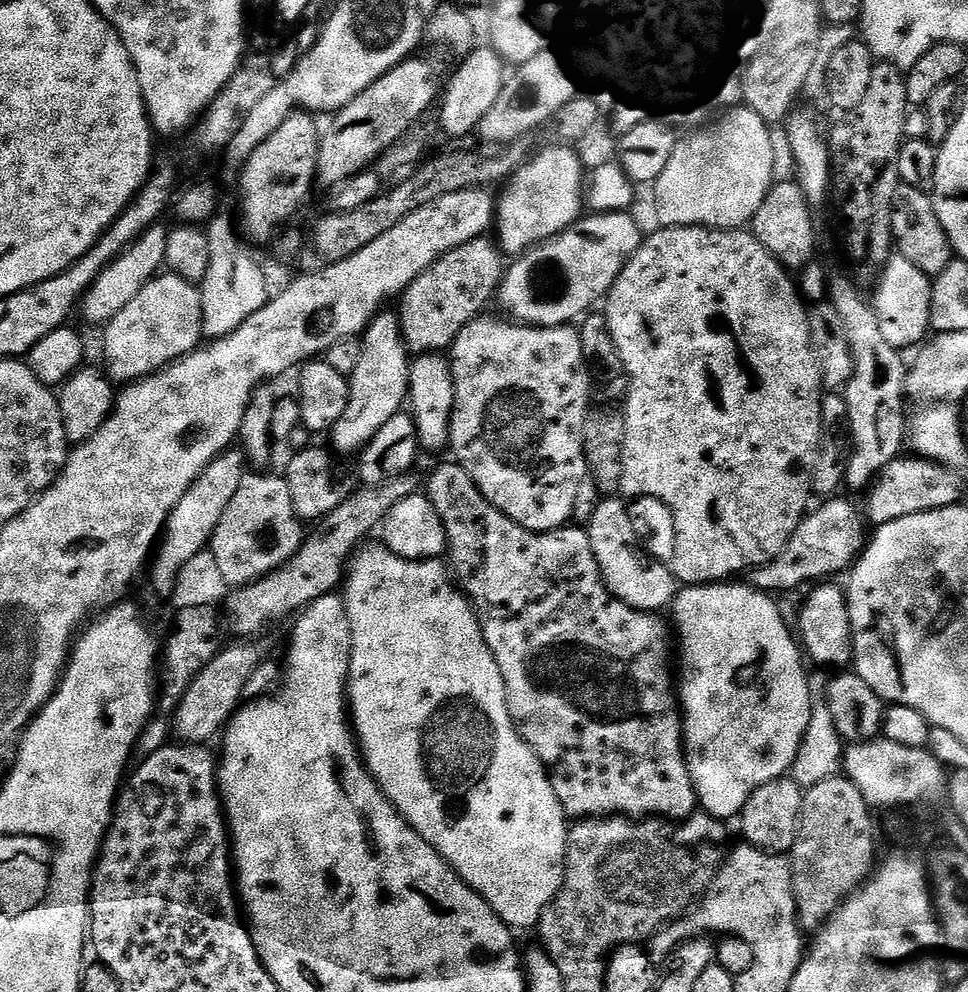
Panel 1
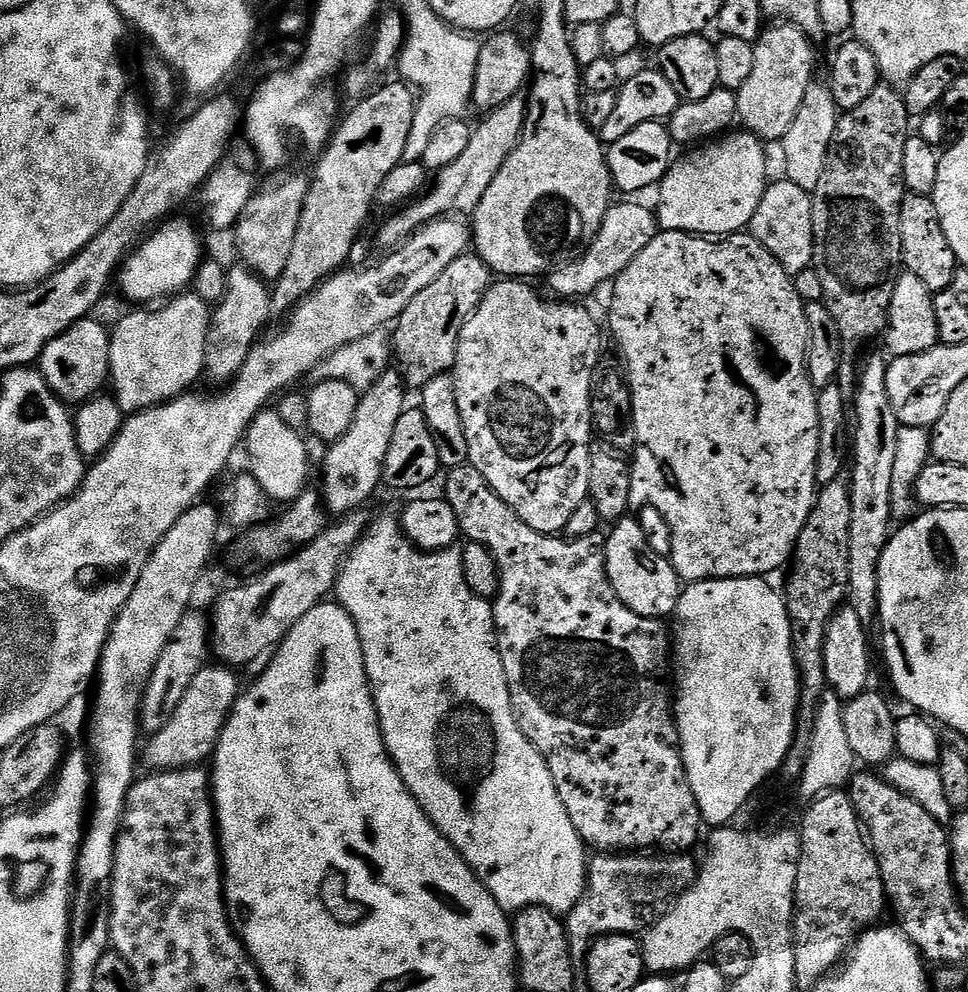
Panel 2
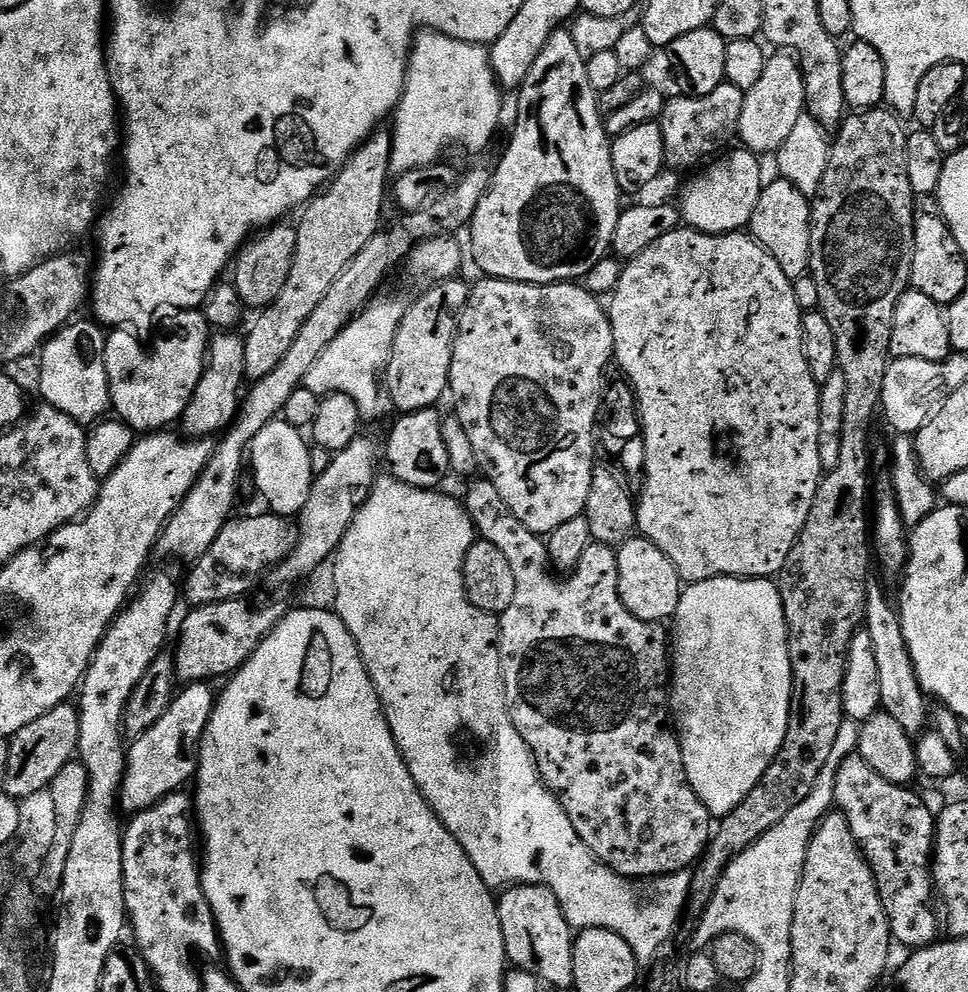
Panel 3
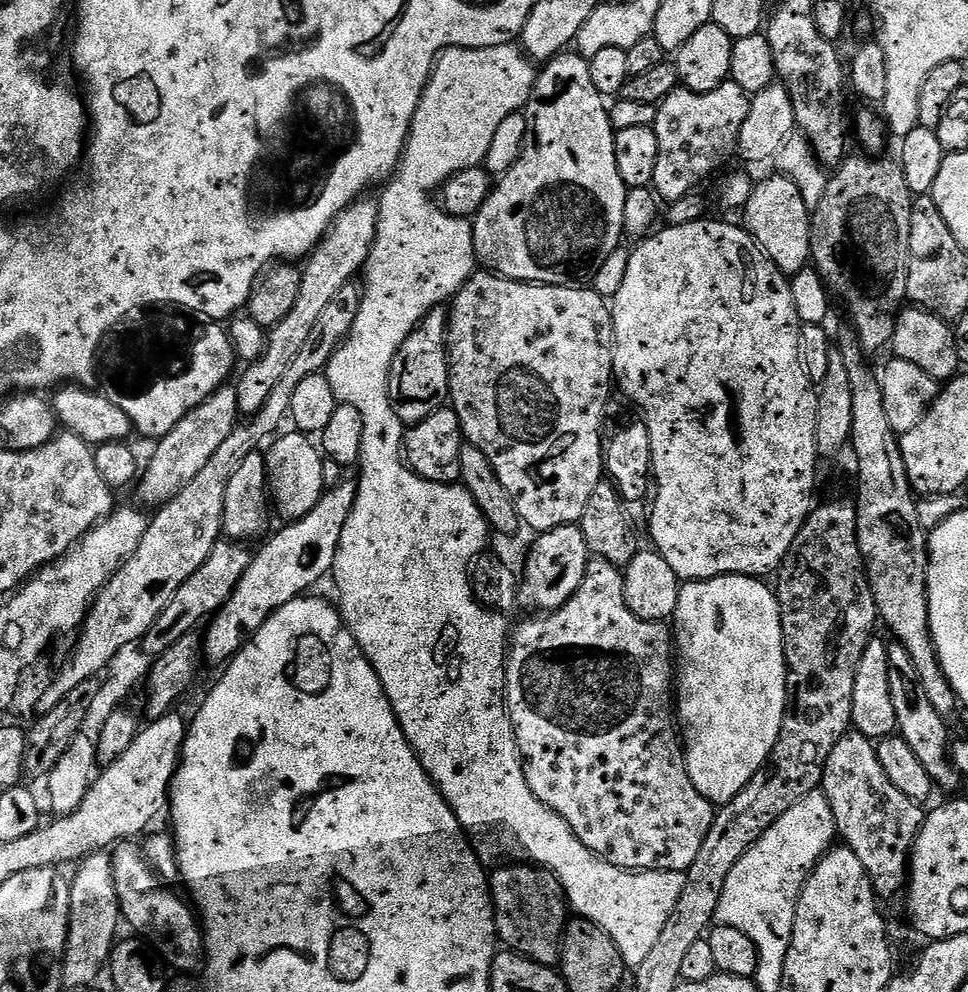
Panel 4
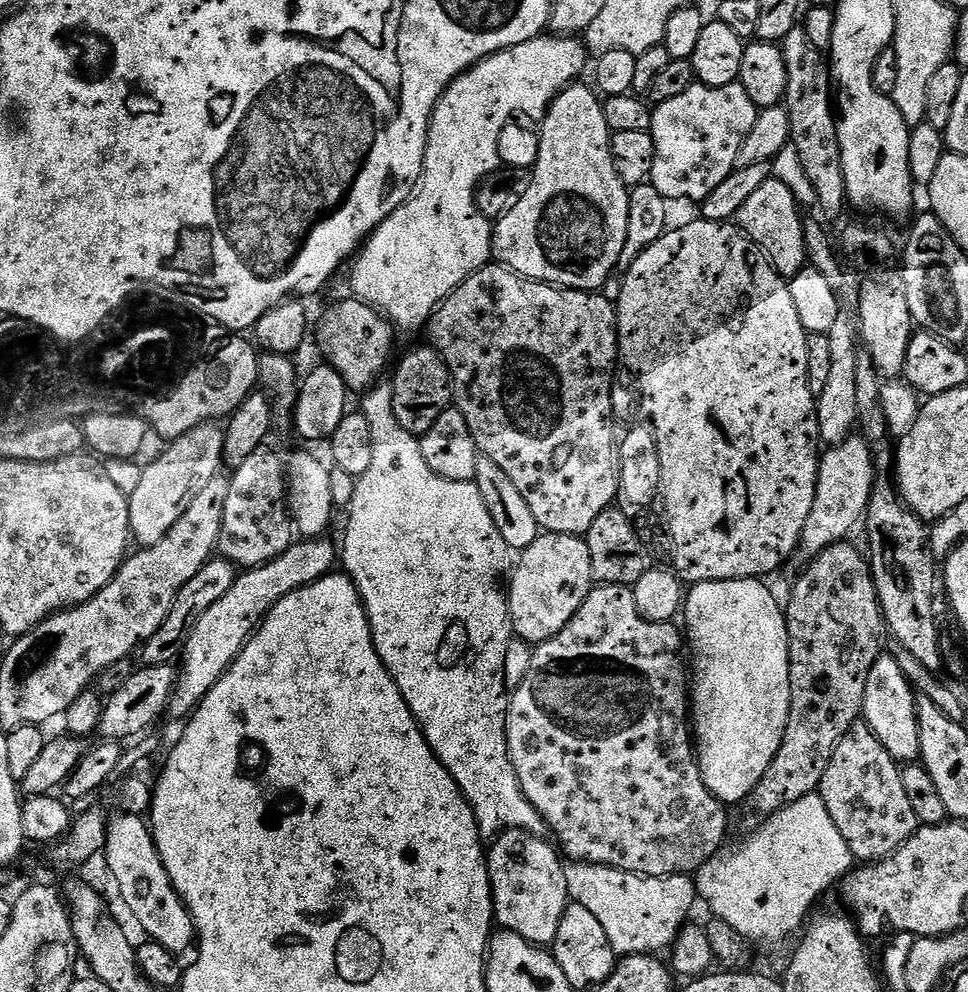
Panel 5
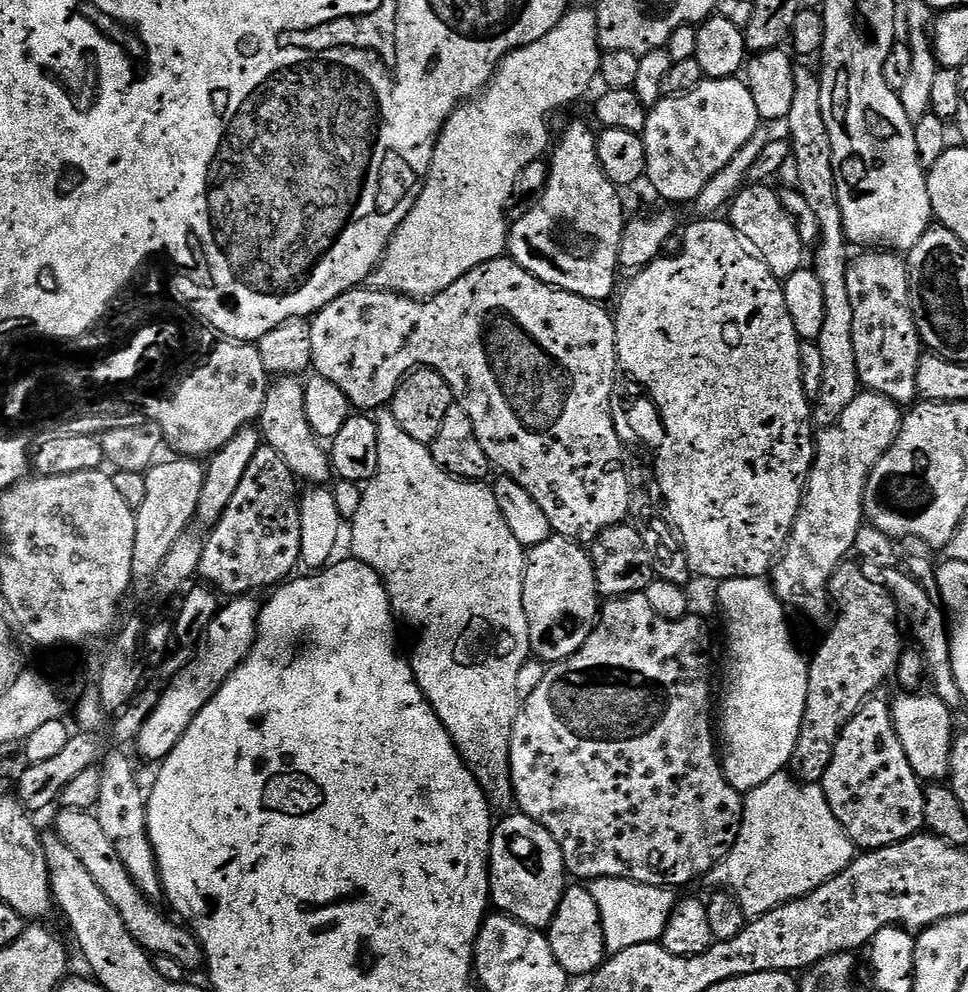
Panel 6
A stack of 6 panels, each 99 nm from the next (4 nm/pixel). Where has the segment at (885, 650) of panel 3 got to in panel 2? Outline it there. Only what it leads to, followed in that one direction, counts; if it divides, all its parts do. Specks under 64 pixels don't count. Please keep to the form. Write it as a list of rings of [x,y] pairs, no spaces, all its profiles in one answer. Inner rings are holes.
[[[880,356],[870,357],[865,364],[863,361],[854,397],[854,431],[850,436],[850,582],[846,604],[866,626],[875,625],[878,620],[878,564],[894,528],[892,479],[898,430],[902,426],[894,414],[894,406],[890,406],[890,393],[886,390],[888,366],[889,361]]]

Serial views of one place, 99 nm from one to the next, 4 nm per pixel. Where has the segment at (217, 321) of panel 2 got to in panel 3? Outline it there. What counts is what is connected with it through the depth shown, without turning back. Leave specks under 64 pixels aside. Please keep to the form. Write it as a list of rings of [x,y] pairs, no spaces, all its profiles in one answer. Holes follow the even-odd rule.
[[[220,330],[209,339],[208,358],[204,374],[198,386],[194,390],[194,398],[190,398],[190,406],[186,406],[182,417],[183,435],[188,438],[212,438],[217,434],[223,433],[228,425],[236,419],[237,412],[240,411],[242,403],[242,393],[246,388],[246,346],[244,345],[244,336],[236,330]]]

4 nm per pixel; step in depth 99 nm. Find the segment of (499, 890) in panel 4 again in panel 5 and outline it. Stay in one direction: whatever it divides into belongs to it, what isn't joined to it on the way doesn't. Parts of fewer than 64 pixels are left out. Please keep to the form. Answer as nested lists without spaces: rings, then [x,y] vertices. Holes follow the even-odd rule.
[[[510,828],[491,841],[486,859],[492,887],[492,914],[495,923],[503,931],[513,932],[526,938],[526,942],[551,946],[554,942],[554,934],[558,934],[558,922],[562,922],[562,914],[568,909],[570,897],[565,861],[561,853],[551,843],[548,845],[544,838],[543,835],[535,832],[523,832],[521,828]]]

